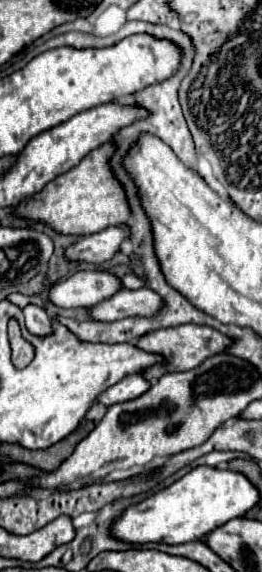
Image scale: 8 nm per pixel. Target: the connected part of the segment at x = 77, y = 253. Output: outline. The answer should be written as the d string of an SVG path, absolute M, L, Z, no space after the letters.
M125 225L107 227L99 233L81 237L77 243L73 243L65 251L65 257L73 259L73 261L87 261L87 263L101 265L119 251L121 241L127 237L129 237L129 227L125 227Z

